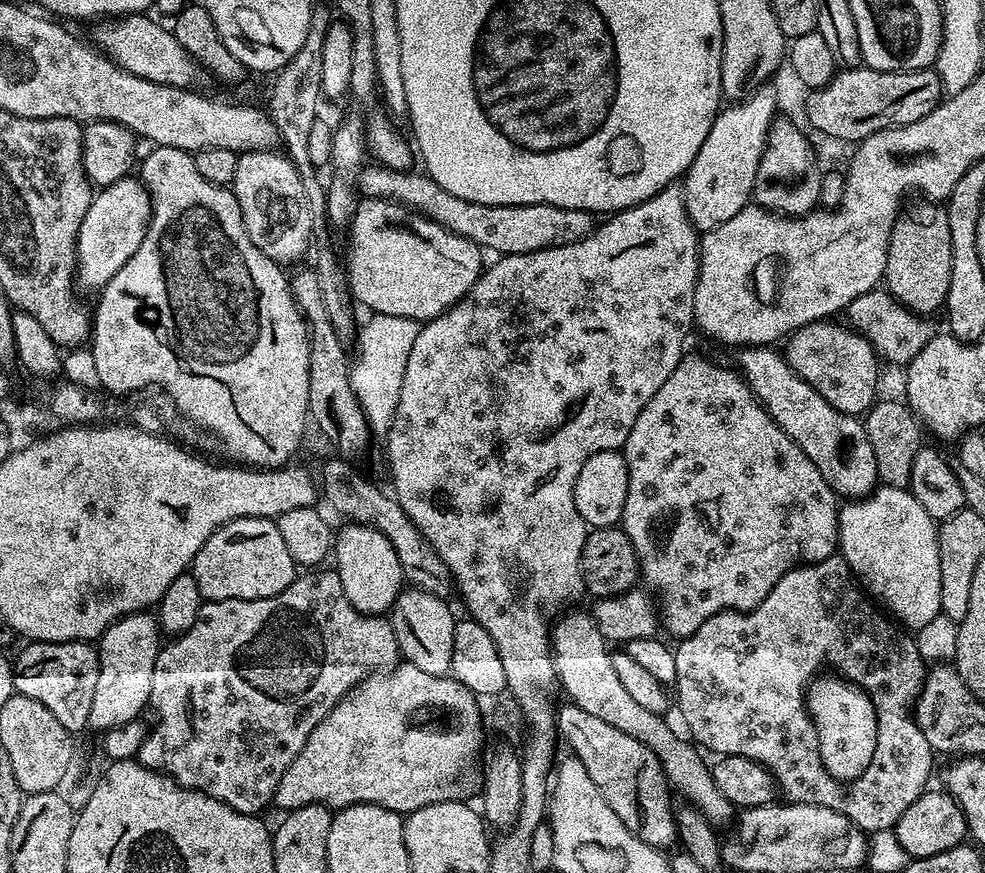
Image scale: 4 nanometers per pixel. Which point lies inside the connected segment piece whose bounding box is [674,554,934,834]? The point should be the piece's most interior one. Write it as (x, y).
(741, 678)

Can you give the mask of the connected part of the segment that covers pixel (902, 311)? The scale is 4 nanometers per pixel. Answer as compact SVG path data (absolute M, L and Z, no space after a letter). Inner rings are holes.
M873 290L862 294L862 298L854 298L854 302L850 302L846 310L847 323L870 341L877 357L889 365L901 366L907 366L918 354L918 350L922 350L922 346L926 346L926 342L937 335L938 328L920 316L923 315L898 302L887 290Z

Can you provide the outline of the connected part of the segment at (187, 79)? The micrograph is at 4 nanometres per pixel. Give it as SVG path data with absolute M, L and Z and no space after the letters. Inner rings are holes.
M137 14L97 23L91 39L95 47L102 50L104 55L109 56L122 70L155 84L191 89L195 85L192 83L196 80L196 72L198 73L196 61L191 60L186 50L182 50L178 38L172 35L165 25L163 28L158 21L151 20L150 17L148 14Z

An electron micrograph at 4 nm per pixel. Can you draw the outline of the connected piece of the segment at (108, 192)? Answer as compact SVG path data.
M125 178L114 182L106 188L99 189L90 202L90 210L86 210L86 218L82 218L82 226L76 239L76 275L82 281L96 288L103 289L105 284L126 266L126 262L142 246L142 238L148 229L148 219L152 217L152 200L148 197L148 190L136 178Z

